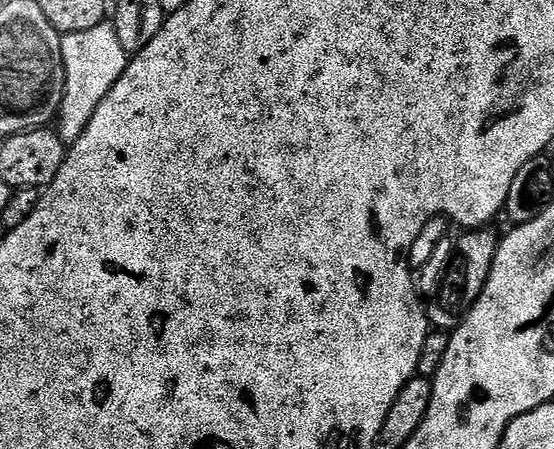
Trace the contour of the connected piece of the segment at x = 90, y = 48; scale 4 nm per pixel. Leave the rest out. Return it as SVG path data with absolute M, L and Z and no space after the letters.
M108 20L96 28L63 35L60 47L64 61L64 99L58 115L58 133L63 142L71 144L80 139L82 132L86 132L94 112L98 112L98 104L102 104L110 88L118 84L129 64L130 55L122 48L118 32Z

